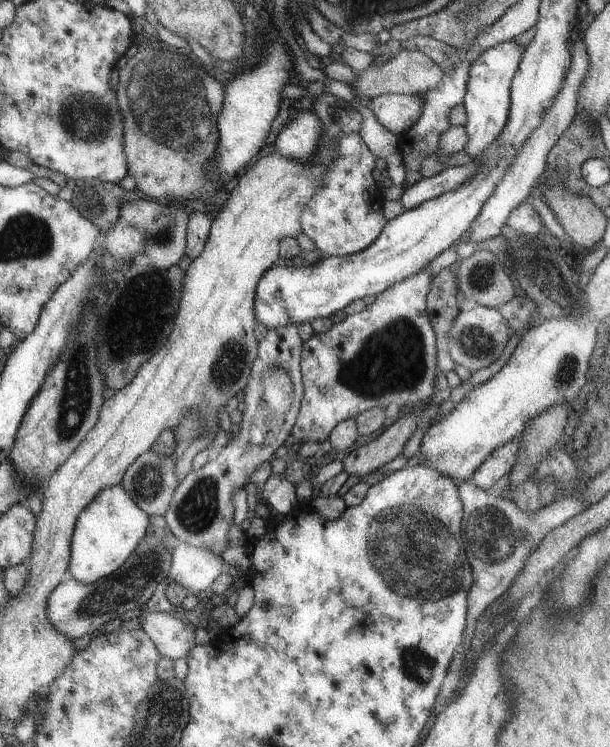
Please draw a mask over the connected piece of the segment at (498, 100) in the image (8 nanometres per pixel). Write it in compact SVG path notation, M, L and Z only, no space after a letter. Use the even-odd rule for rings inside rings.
M516 39L508 40L486 49L472 62L472 68L468 74L466 94L463 98L468 120L465 124L468 134L468 144L465 150L468 156L476 159L476 156L494 142L508 122L508 114L511 104L511 84L525 48L517 44Z

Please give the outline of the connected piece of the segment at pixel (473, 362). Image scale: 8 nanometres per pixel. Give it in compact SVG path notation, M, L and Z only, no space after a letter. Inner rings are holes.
M478 305L470 311L462 311L454 318L447 335L449 358L474 373L496 362L512 336L512 328L499 309Z

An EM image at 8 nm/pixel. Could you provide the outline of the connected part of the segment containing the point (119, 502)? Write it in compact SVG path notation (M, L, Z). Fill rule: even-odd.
M122 484L100 490L79 514L71 540L70 574L82 584L92 584L118 570L146 536L149 515L126 494Z

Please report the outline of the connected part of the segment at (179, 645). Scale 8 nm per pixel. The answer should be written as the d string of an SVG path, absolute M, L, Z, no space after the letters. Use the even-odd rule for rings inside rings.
M144 610L139 615L141 629L144 630L162 657L176 660L188 658L196 644L196 627L189 622L181 622L168 613Z

